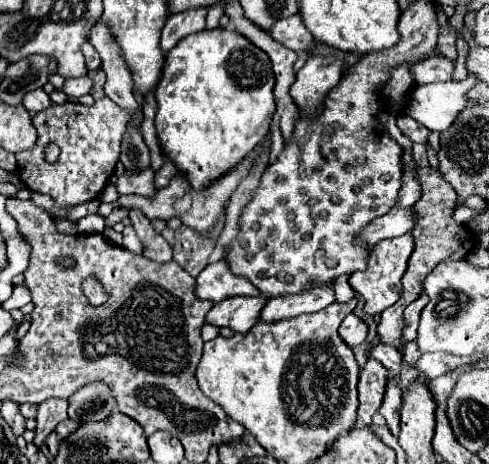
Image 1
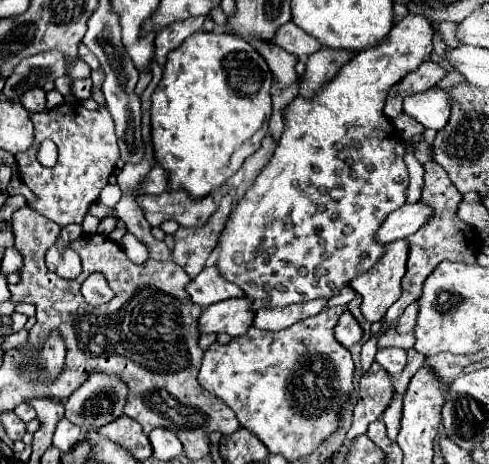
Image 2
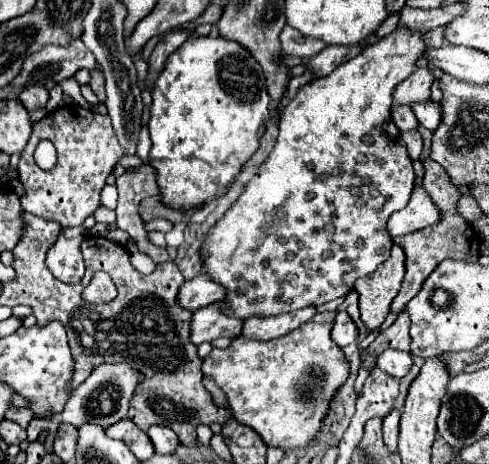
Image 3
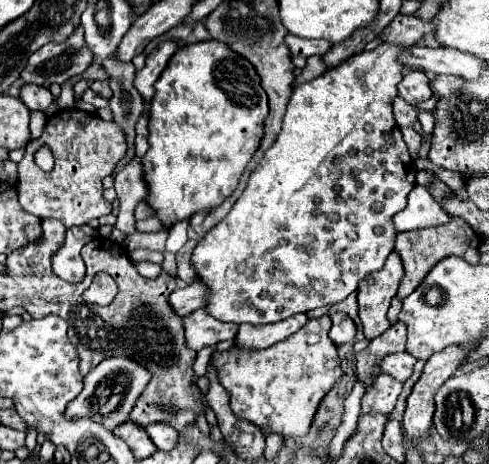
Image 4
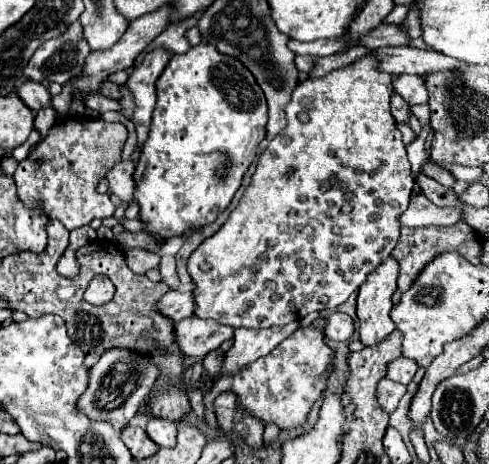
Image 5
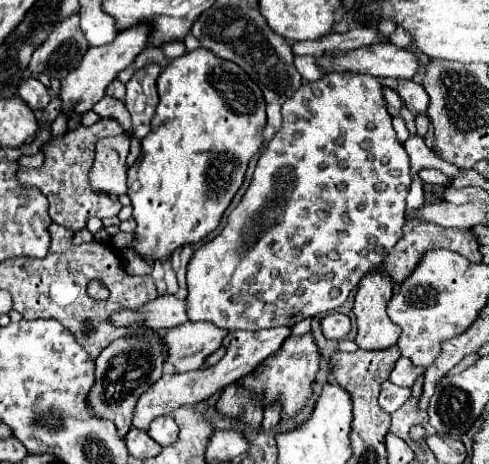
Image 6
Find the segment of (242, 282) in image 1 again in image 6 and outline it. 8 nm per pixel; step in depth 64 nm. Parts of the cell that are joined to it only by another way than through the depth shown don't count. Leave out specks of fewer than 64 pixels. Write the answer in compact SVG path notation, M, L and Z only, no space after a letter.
M164 294L148 302L144 308L124 310L112 316L114 324L144 324L152 330L168 330L178 324L184 324L186 320L188 320L186 300L172 294Z

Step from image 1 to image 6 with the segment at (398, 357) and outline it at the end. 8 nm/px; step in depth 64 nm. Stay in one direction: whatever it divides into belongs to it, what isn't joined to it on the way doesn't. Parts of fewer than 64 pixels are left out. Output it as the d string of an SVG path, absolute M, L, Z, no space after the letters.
M398 358L398 362L394 364L394 370L390 372L390 382L398 384L398 386L412 386L416 376L422 374L422 368L416 368L408 358Z

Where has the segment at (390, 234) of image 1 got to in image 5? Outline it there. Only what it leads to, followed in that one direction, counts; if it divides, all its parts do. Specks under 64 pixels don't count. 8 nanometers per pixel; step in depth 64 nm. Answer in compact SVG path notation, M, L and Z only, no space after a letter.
M418 192L410 198L410 206L400 216L400 224L406 228L420 228L420 226L452 226L460 222L462 216L456 208L438 208L432 200Z

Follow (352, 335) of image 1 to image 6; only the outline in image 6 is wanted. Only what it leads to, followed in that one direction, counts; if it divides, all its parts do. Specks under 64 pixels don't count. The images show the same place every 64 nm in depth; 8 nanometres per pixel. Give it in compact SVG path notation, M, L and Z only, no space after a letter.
M332 312L326 318L322 318L322 332L330 340L344 340L350 334L350 318L340 312Z

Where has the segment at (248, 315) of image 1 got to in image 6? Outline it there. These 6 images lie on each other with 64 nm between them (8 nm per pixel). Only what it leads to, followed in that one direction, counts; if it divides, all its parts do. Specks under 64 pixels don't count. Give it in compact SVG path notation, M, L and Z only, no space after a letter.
M184 322L178 328L170 328L164 336L168 346L168 358L176 372L188 372L204 366L208 354L222 346L228 330L216 328L212 322Z

